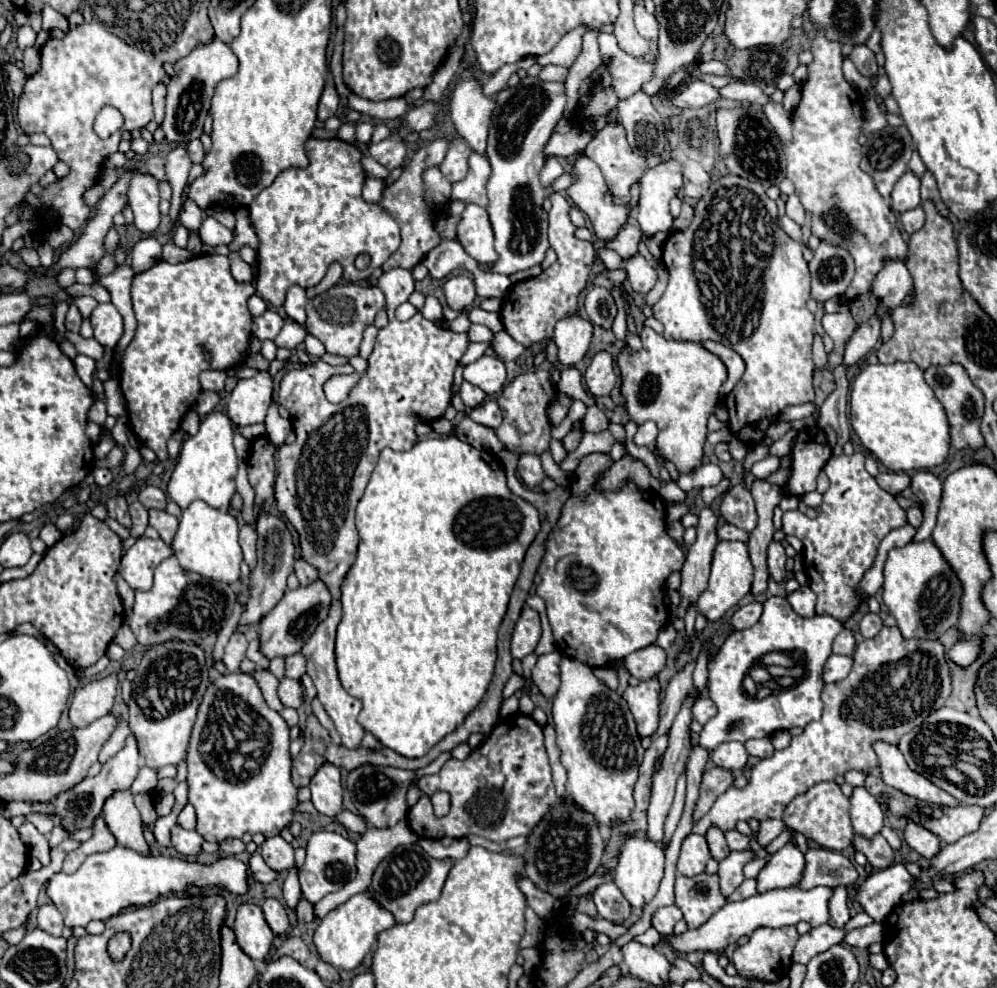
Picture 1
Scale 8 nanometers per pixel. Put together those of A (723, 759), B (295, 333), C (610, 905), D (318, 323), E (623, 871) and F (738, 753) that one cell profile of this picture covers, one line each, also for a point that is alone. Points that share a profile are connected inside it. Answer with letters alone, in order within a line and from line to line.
A F
B
C
D
E

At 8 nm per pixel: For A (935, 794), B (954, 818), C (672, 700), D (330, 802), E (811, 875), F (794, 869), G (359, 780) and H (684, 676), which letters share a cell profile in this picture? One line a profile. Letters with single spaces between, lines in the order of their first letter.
A
B
C H
D
E
F
G

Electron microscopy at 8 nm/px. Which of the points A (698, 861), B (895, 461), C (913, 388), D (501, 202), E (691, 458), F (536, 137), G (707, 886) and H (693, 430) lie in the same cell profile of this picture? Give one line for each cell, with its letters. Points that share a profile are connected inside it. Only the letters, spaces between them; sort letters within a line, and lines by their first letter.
A
B C
D F
E H
G

